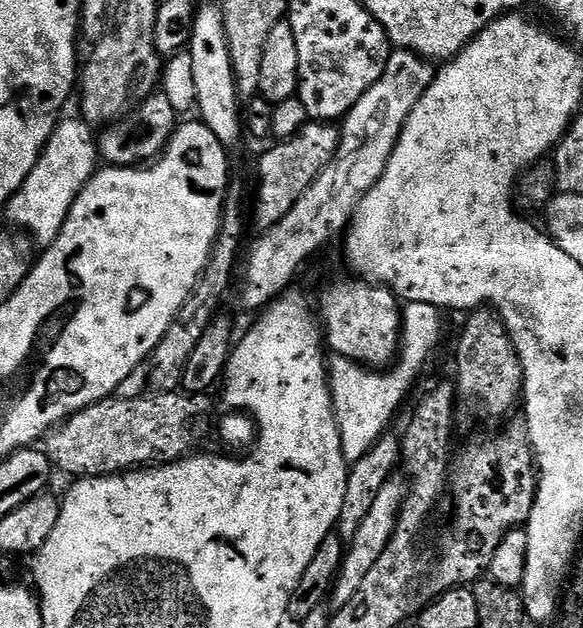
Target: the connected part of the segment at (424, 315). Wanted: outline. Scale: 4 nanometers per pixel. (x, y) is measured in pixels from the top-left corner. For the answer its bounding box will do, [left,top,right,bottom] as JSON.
[327,302,442,464]

